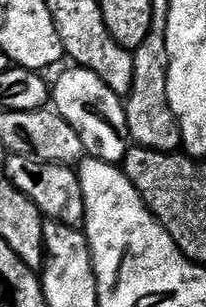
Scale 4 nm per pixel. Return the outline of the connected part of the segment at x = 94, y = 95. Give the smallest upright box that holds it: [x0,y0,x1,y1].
[51,67,129,165]

